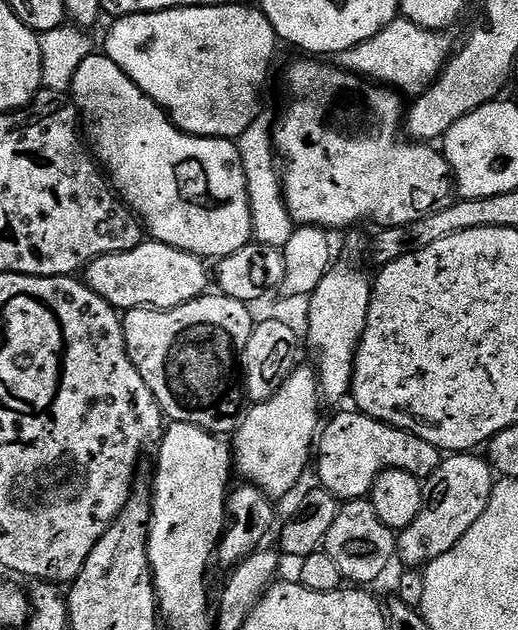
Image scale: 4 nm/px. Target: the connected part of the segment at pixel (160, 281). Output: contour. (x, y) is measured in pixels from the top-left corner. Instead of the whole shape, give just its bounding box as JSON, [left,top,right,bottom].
[84,239,212,310]

